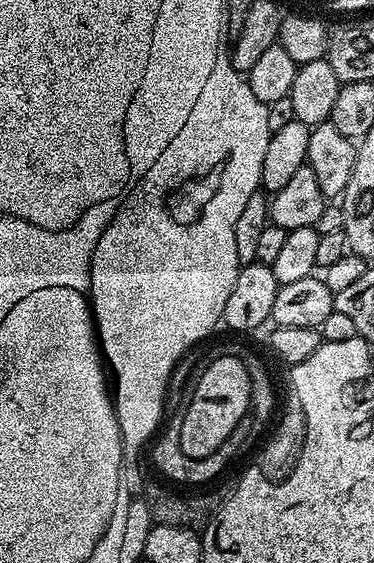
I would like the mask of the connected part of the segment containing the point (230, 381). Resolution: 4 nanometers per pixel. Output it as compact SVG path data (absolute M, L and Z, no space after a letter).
M239 356L217 358L205 368L191 392L191 401L183 412L183 421L177 425L179 452L189 460L200 460L213 454L213 450L217 450L221 442L233 434L236 426L244 423L251 406L250 370Z

